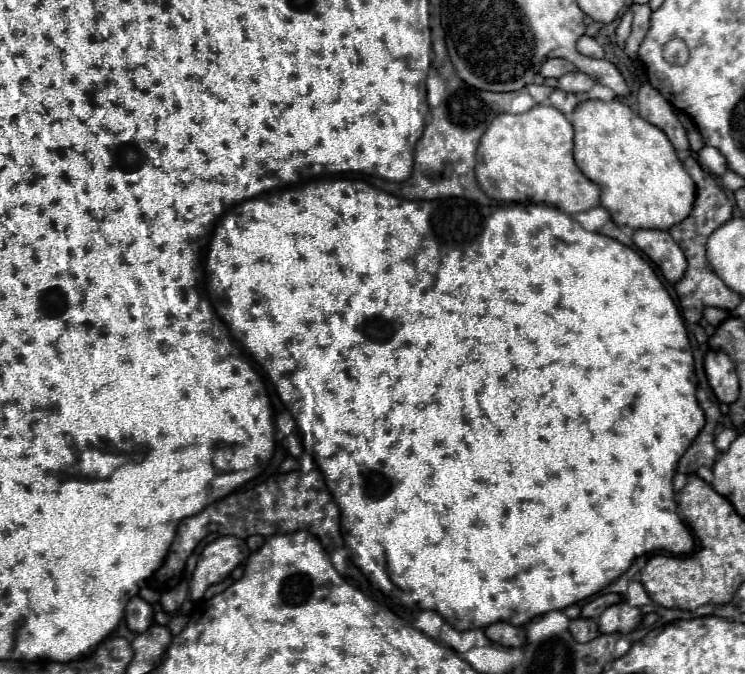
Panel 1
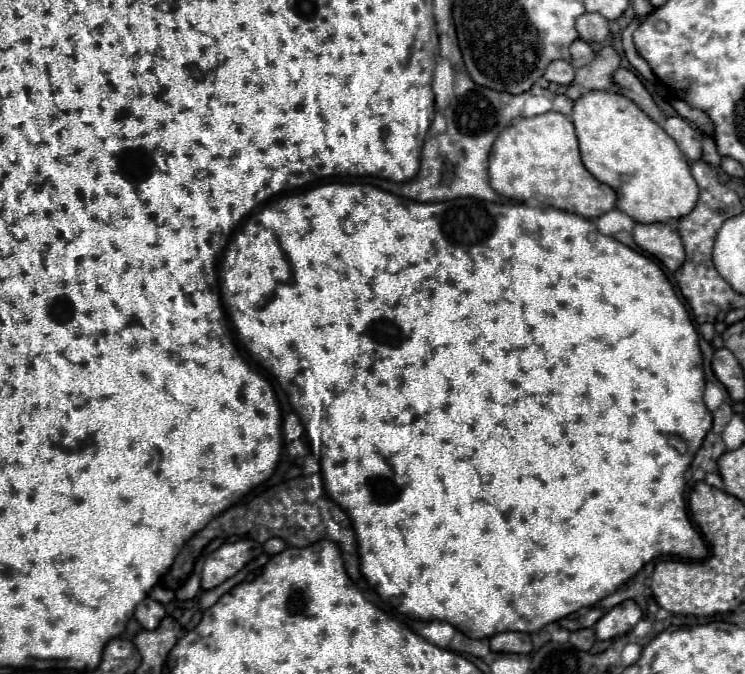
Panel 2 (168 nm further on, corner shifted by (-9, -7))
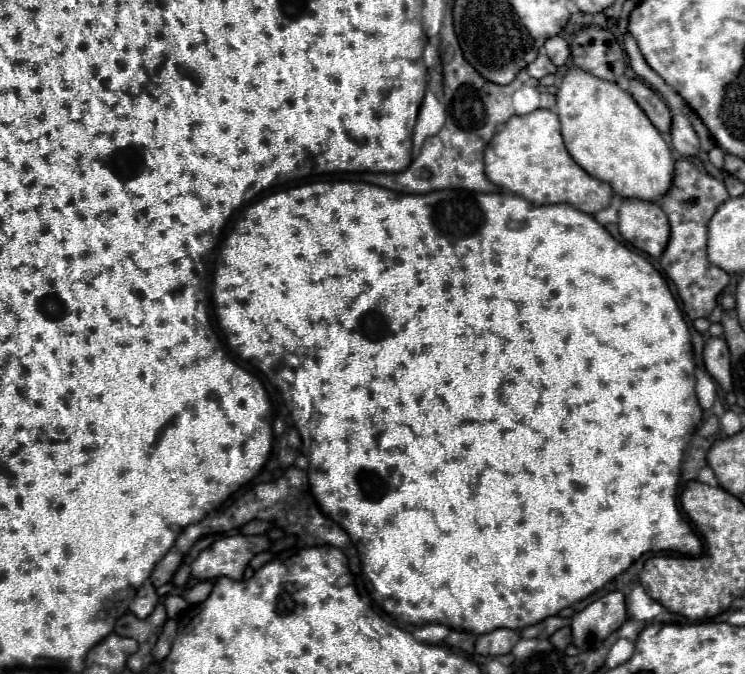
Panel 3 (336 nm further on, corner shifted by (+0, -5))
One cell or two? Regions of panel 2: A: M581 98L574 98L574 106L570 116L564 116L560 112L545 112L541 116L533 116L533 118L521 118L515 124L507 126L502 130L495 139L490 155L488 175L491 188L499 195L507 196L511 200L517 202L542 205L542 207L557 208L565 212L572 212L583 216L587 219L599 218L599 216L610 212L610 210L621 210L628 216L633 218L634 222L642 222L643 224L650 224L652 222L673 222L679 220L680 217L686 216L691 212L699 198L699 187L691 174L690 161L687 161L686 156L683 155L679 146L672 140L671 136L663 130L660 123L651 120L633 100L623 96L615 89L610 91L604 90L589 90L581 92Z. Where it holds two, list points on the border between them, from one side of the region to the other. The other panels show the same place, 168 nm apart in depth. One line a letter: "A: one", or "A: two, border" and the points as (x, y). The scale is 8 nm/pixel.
A: two, border (570, 116), (582, 164), (593, 176), (606, 183), (616, 194), (616, 208)

